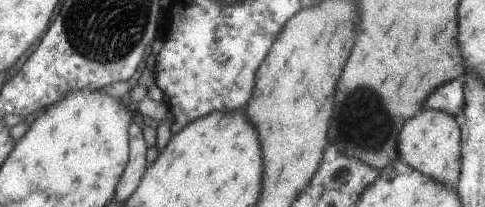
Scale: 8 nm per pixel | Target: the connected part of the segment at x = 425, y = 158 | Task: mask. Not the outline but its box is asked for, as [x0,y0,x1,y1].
[396,110,460,187]

